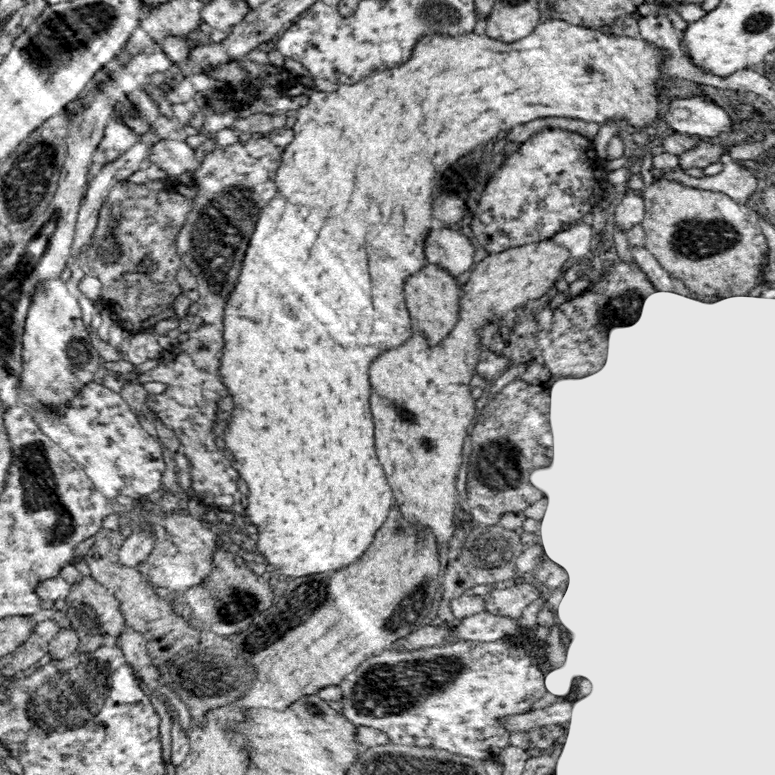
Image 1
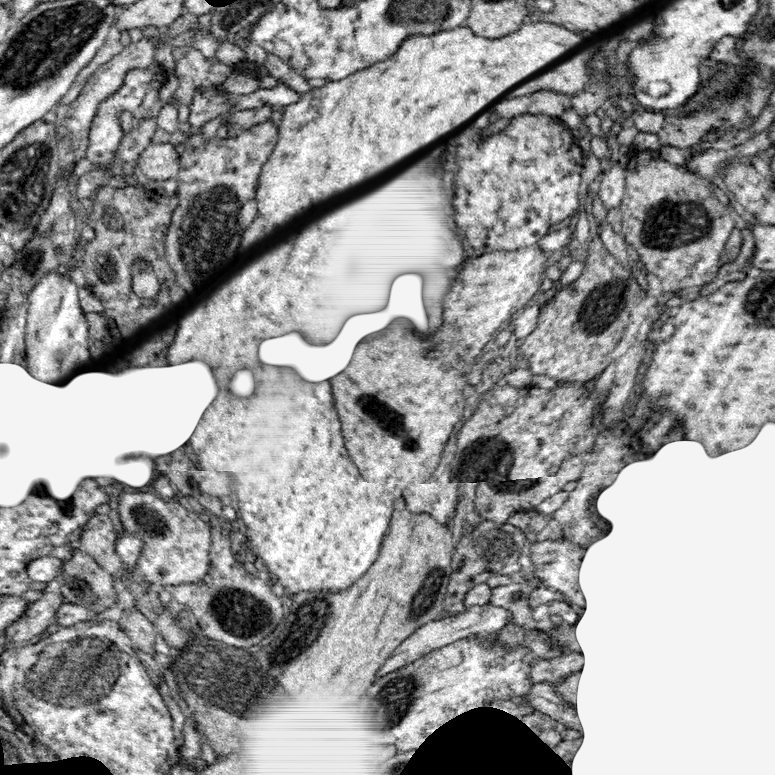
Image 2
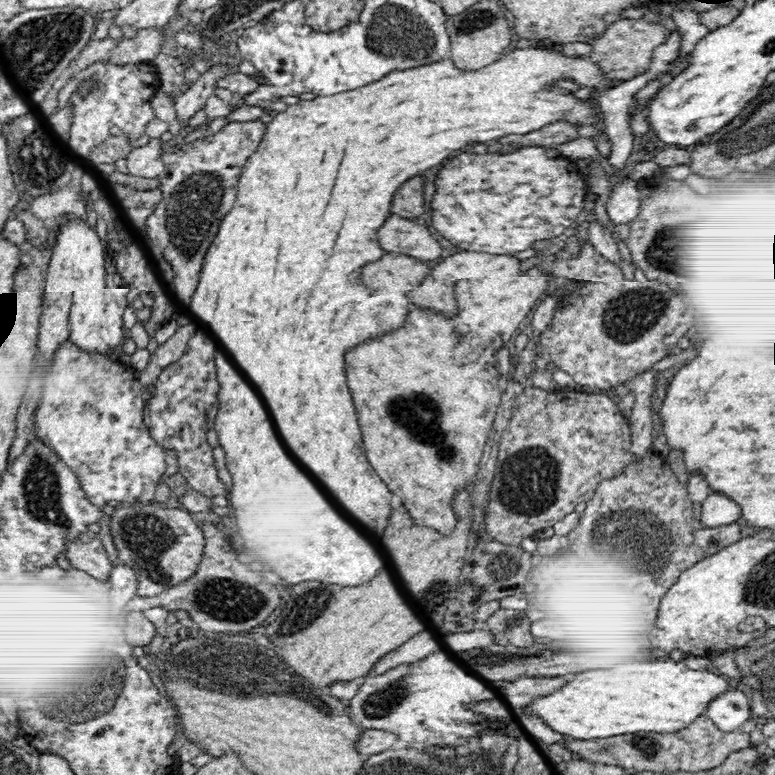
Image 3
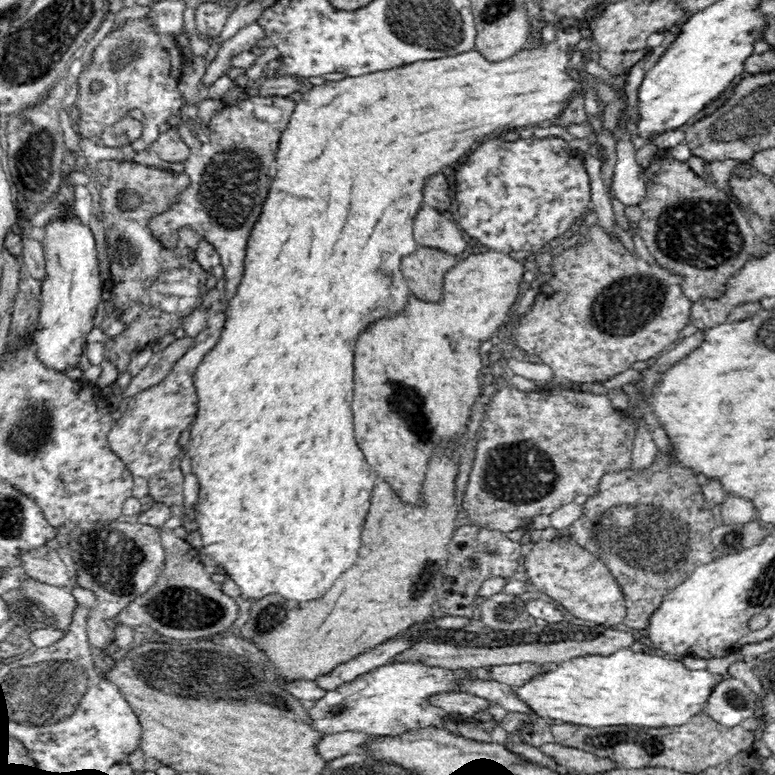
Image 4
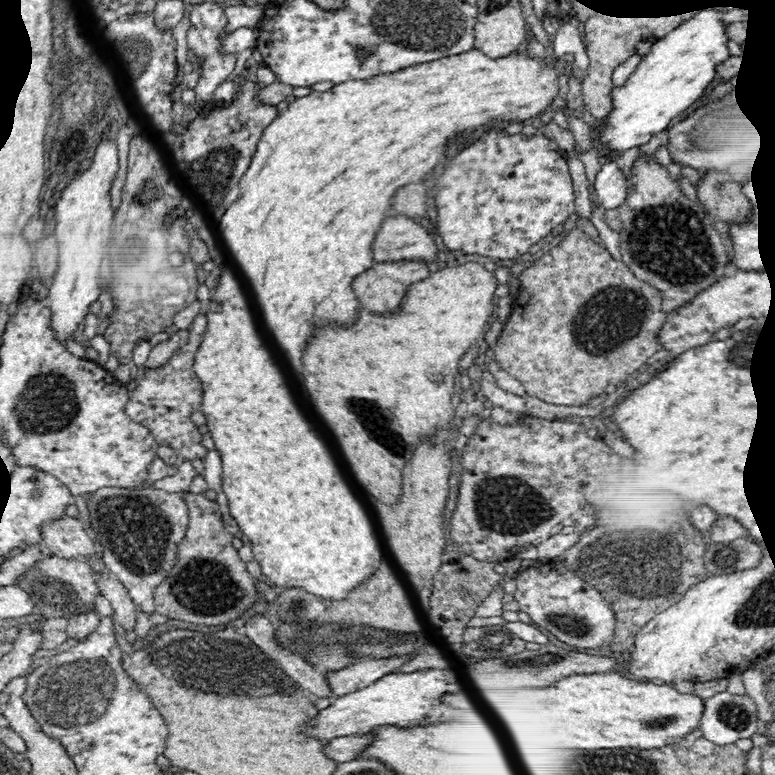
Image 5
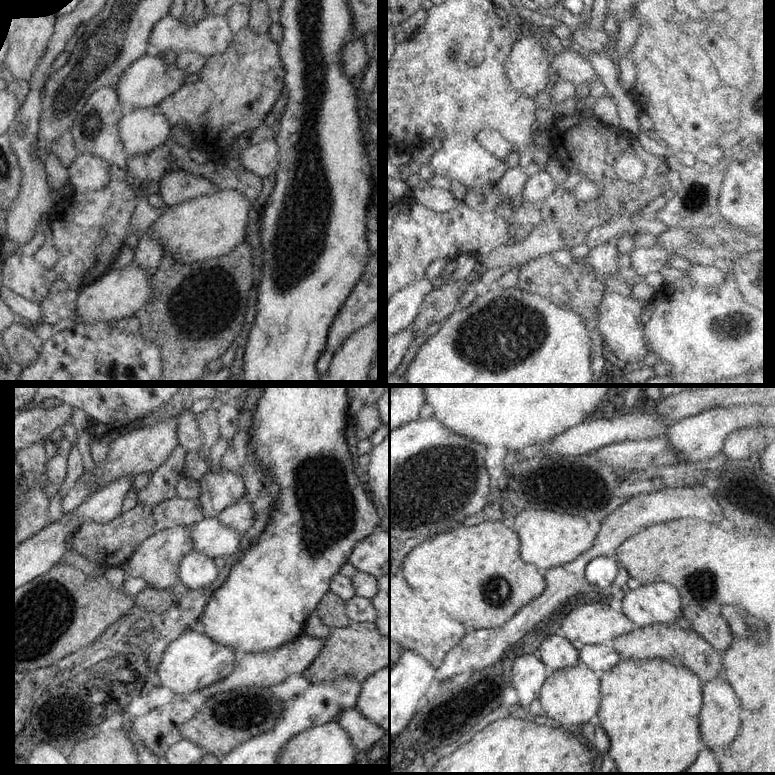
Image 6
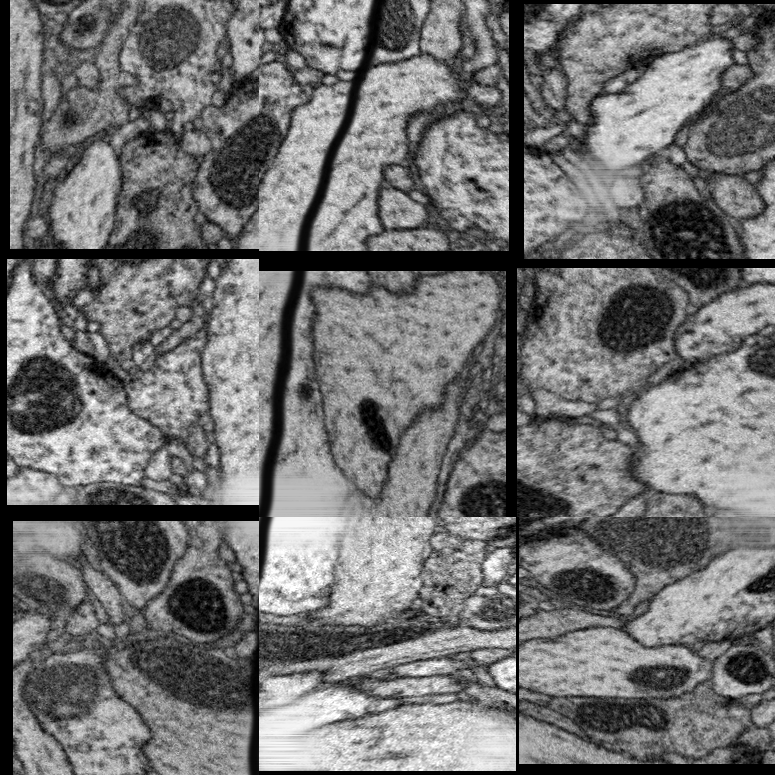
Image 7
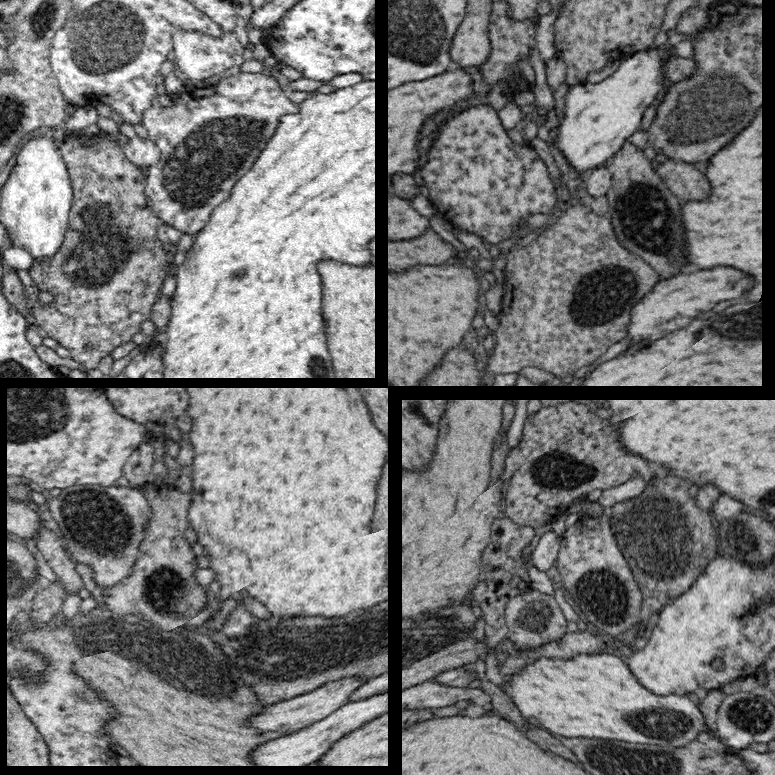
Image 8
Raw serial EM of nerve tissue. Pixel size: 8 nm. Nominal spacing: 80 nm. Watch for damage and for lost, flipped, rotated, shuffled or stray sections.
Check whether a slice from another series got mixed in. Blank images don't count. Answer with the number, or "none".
6

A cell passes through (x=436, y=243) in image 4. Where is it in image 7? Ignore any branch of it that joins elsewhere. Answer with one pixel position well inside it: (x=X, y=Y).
(x=399, y=210)

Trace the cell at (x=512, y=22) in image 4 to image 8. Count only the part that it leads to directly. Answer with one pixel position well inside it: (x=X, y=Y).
(x=470, y=46)

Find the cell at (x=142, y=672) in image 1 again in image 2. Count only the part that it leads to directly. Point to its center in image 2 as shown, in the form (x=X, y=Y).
(x=142, y=632)

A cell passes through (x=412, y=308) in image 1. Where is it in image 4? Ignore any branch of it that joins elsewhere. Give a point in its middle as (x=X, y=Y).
(x=425, y=274)

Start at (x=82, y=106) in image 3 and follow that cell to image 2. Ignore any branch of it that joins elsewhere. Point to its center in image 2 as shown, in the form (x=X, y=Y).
(x=141, y=93)

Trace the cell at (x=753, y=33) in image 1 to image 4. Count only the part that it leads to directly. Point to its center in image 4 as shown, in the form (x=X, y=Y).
(x=708, y=56)

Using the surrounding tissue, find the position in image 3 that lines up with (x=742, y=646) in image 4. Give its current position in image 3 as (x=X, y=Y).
(x=736, y=647)

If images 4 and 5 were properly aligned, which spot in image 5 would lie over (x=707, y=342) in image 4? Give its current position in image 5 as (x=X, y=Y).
(x=687, y=360)

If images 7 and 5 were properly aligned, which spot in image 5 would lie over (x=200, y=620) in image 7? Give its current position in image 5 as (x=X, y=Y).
(x=202, y=598)

